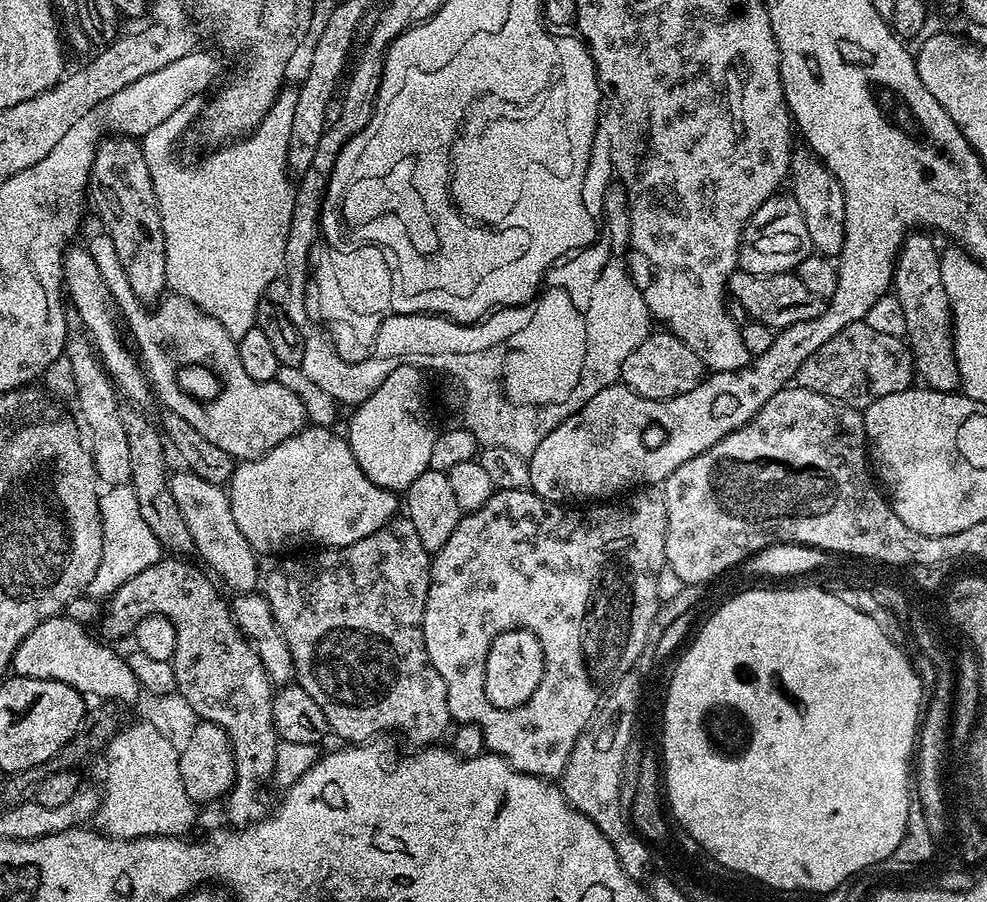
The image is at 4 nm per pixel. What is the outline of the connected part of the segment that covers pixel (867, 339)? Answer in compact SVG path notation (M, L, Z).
M863 322L846 326L826 346L814 350L796 371L795 383L801 388L855 405L855 400L871 402L886 394L898 394L913 387L914 365L911 347L901 337L882 334Z

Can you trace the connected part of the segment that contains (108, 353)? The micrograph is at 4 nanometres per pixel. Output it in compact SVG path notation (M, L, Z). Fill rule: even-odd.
M72 246L65 251L62 284L66 289L67 299L70 304L70 299L72 299L72 304L76 307L76 312L82 320L80 322L91 337L97 355L103 361L104 368L118 389L119 395L125 401L128 399L127 403L132 406L144 406L140 404L148 404L151 400L154 400L153 389L150 387L149 381L142 375L141 365L138 363L133 349L131 347L128 349L120 341L120 328L116 325L117 313L110 303L108 287L102 278L101 272L98 270L98 262L94 262L94 258L88 252L87 247L80 246L80 248L75 248L75 246Z

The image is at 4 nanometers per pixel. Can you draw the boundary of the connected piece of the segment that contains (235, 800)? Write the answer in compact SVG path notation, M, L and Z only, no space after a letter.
M161 558L154 562L154 566L146 566L142 574L134 574L130 582L122 582L119 590L112 593L112 613L106 618L104 616L102 623L104 622L105 634L109 636L107 639L115 642L123 636L131 637L138 622L147 616L162 614L174 622L176 654L171 666L176 672L176 692L193 707L201 721L223 728L230 738L236 759L236 783L227 793L226 801L228 800L229 818L233 820L233 825L240 826L245 822L259 820L266 812L264 800L260 797L260 783L275 773L278 747L276 727L272 724L274 685L268 679L268 672L262 666L260 655L253 648L252 641L240 631L232 617L229 601L220 597L221 589L212 585L213 577L203 567L200 568L195 568L188 558Z

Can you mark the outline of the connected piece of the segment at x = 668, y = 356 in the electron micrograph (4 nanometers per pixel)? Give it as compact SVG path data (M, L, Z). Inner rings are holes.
M667 330L659 331L649 334L642 346L638 346L638 350L633 350L626 362L622 362L620 380L628 376L622 383L642 398L669 400L694 390L694 386L705 379L706 369L698 353L686 346L686 342L682 342Z

